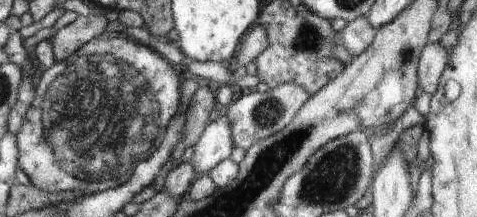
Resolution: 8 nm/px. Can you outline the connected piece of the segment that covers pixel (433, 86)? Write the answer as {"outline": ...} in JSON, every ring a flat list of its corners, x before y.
{"outline":[[439,43,427,44,419,56,417,68,419,92,425,92,431,97,437,91,441,76,447,66,445,48]]}

